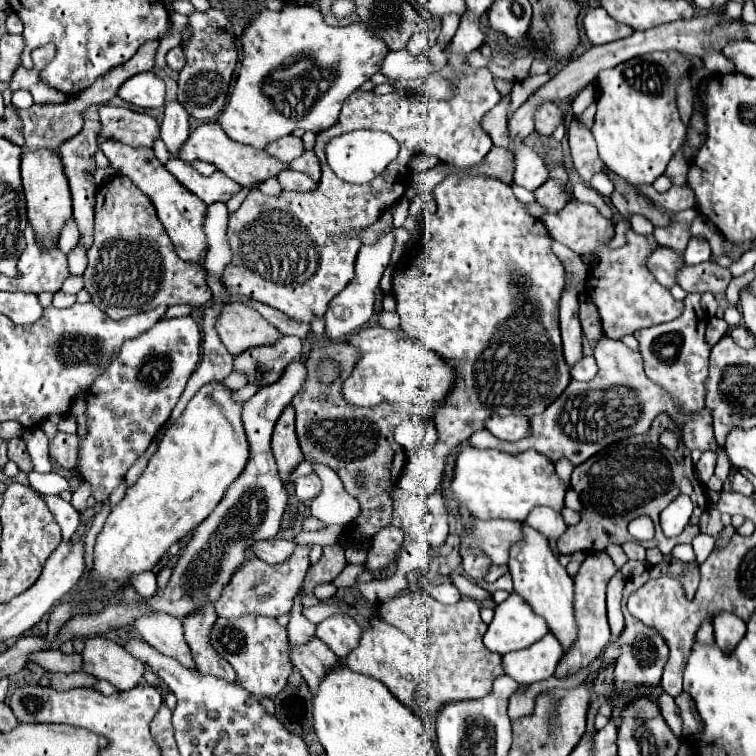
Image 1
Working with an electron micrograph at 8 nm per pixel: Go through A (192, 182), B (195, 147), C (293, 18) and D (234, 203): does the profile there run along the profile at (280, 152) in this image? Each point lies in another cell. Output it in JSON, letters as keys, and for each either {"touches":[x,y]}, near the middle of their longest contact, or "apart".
{"A":"apart","B":{"touches":[275,157]},"C":{"touches":[278,139]},"D":"apart"}

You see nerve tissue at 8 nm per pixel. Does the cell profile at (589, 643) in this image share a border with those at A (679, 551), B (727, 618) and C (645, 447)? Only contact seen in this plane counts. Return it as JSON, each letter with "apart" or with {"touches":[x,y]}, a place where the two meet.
{"A":"apart","B":"apart","C":{"touches":[595,551]}}

